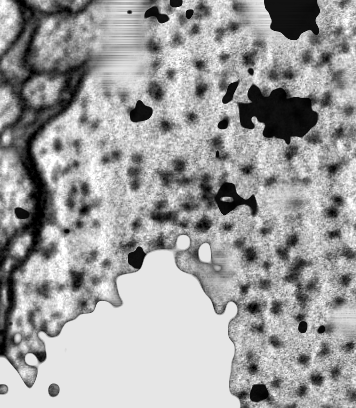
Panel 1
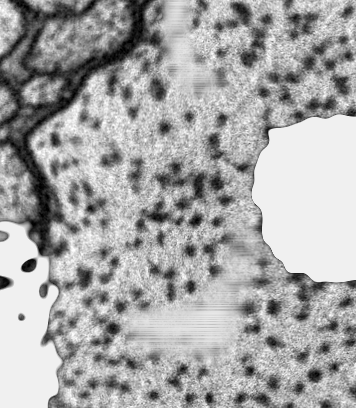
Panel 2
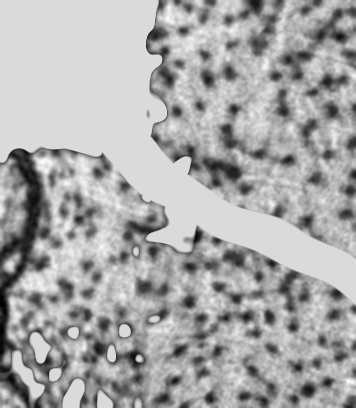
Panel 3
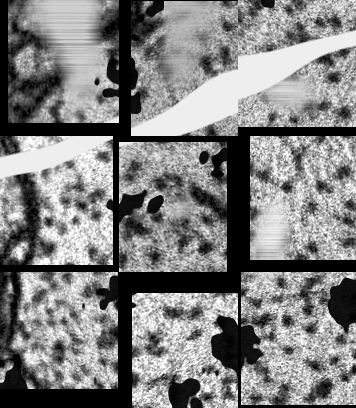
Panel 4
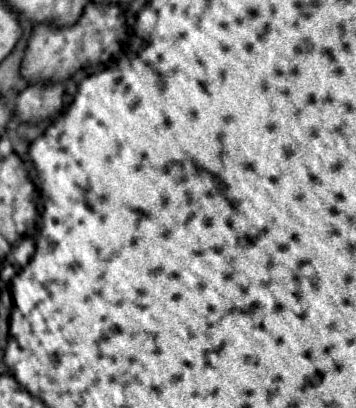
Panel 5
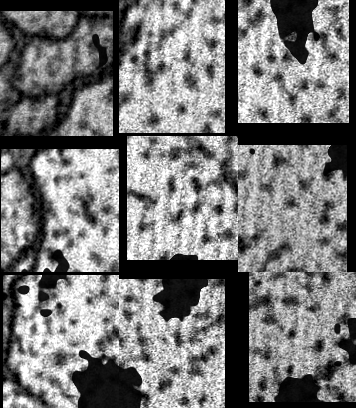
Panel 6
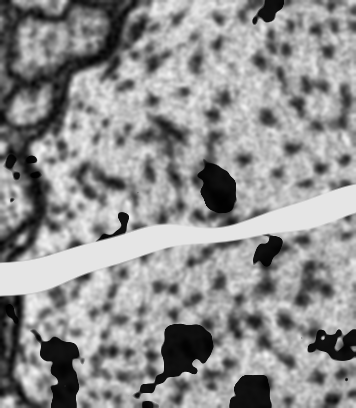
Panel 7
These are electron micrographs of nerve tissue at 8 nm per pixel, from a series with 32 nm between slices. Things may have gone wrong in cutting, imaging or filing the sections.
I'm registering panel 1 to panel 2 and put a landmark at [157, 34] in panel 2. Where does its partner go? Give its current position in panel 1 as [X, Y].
[153, 40]

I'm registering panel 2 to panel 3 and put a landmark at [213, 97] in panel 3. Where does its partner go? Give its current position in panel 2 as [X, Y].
[203, 105]

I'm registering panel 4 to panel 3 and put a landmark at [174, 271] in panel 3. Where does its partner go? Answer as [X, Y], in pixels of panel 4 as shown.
[205, 297]

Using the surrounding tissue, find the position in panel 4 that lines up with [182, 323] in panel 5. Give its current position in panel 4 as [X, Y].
[201, 358]

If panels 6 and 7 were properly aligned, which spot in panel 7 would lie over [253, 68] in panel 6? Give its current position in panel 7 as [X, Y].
[254, 58]

